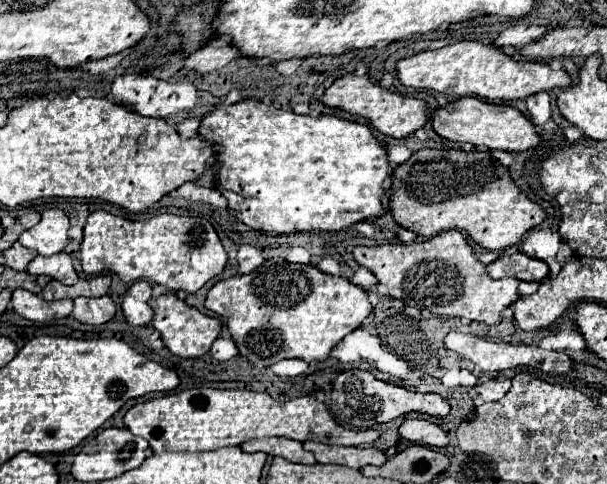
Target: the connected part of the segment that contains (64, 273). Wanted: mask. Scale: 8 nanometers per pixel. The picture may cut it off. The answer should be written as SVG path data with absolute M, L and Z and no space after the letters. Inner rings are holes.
M59 252L59 254L53 254L53 256L37 256L35 260L29 262L29 268L27 268L29 274L47 274L51 276L53 280L59 280L67 286L71 284L77 284L77 272L73 268L73 262L71 262L71 256L67 252Z

